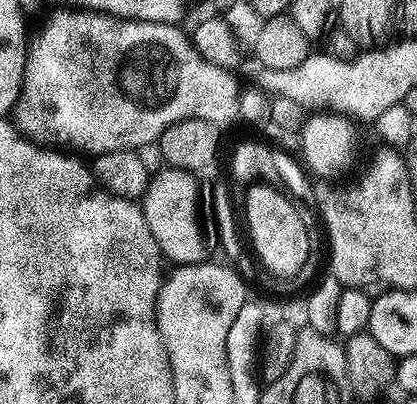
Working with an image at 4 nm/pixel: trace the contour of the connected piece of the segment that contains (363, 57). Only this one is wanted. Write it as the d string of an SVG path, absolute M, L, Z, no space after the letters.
M383 46L360 51L350 60L335 58L328 52L313 52L292 70L264 69L261 75L265 91L294 99L302 108L313 112L332 110L375 122L388 107L399 104L397 92L389 88L389 60L385 60Z

